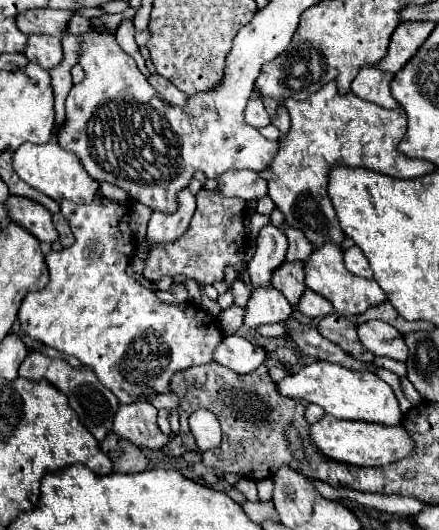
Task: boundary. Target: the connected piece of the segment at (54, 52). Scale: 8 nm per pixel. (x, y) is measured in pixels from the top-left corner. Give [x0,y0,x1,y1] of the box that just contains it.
[24,35,64,71]

